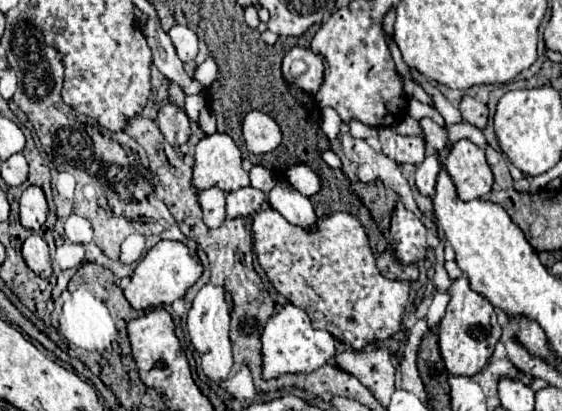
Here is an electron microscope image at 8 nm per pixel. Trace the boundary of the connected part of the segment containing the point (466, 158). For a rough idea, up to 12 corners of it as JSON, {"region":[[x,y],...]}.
{"region":[[469,139],[451,145],[445,169],[463,201],[485,197],[493,173]]}

